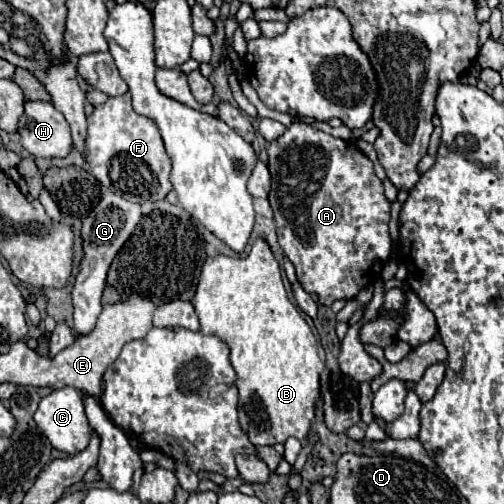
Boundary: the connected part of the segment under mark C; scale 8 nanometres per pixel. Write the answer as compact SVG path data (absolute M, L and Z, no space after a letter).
M75 387L55 389L47 397L43 397L39 403L39 409L35 413L35 423L43 431L43 435L49 439L49 443L67 455L75 455L75 453L83 451L93 435L91 425L87 423L87 417L83 411L81 391Z

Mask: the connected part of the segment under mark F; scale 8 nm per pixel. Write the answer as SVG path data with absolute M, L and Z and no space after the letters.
M131 93L109 97L103 105L95 107L87 117L87 163L91 175L95 175L105 187L123 195L133 203L155 203L165 199L173 189L169 181L171 159L163 147L157 123L149 117L135 113L131 105Z

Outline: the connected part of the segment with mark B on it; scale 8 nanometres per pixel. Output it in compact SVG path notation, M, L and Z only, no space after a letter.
M257 239L247 257L225 257L217 255L207 259L199 277L197 293L193 299L199 315L201 333L217 335L229 347L229 361L237 373L239 389L239 425L247 433L249 441L259 445L285 443L287 437L303 441L309 435L311 421L315 419L315 403L319 399L319 373L325 363L319 357L317 339L311 327L301 317L297 307L289 301L281 281L279 265L263 239Z

